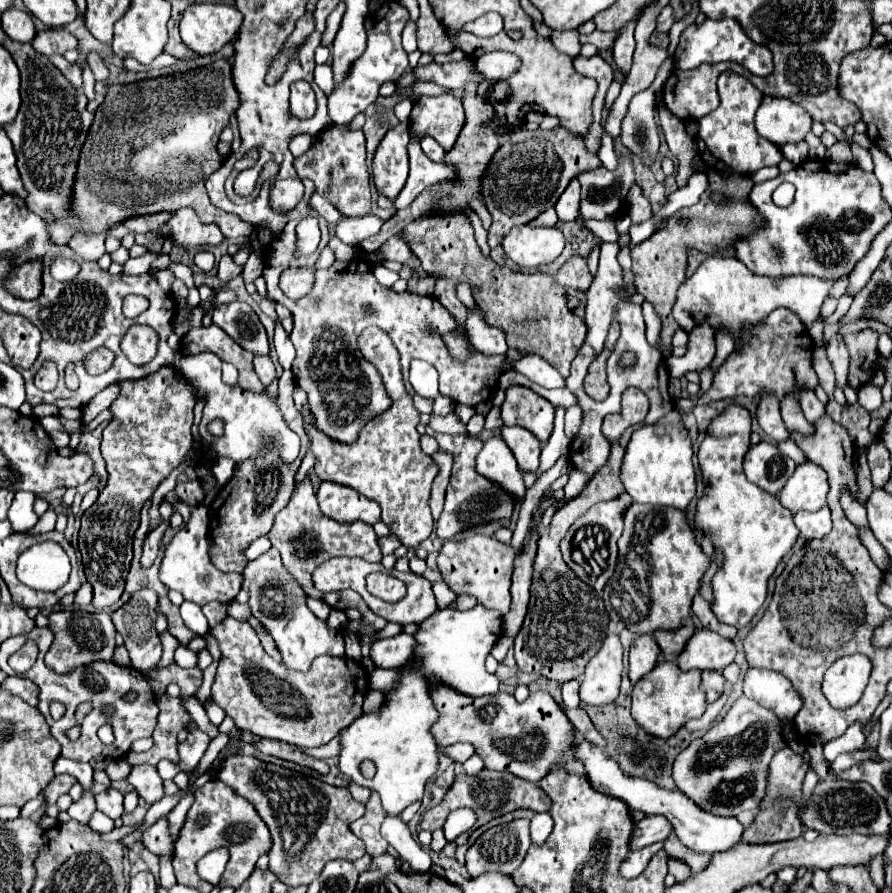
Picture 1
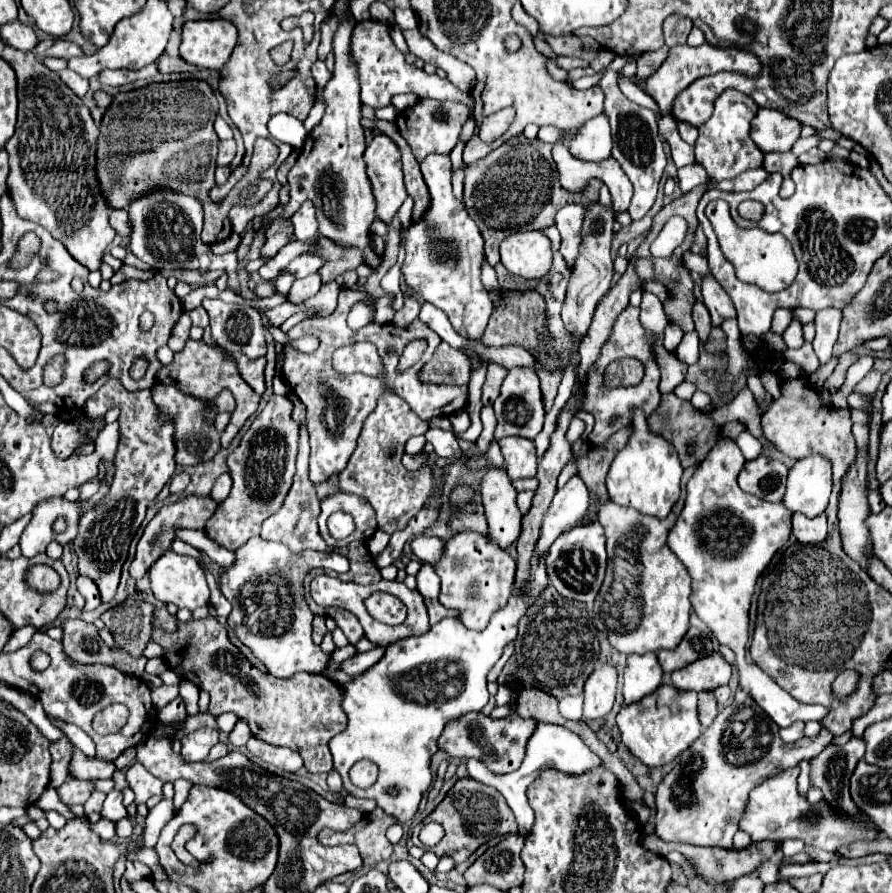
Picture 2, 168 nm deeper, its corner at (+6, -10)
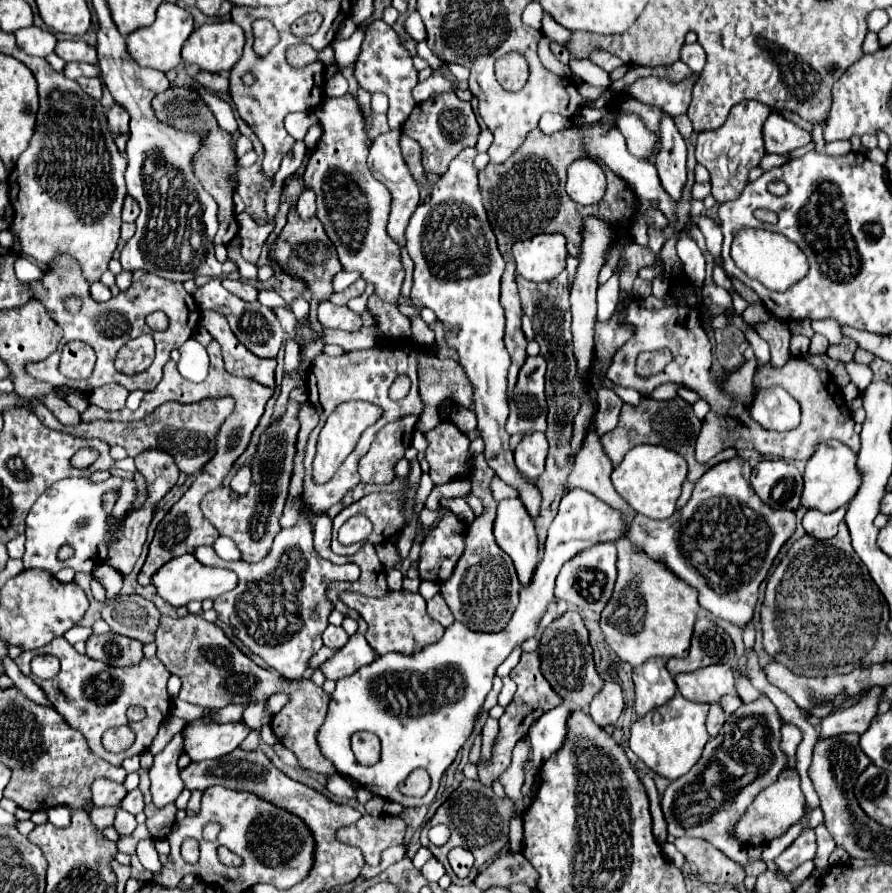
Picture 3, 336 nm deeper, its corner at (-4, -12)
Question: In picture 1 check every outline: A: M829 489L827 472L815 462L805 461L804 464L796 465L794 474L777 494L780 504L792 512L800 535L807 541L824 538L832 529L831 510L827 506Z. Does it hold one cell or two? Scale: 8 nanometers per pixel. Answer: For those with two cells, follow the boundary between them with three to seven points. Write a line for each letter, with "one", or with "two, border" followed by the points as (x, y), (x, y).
A: two, border (826, 505), (816, 511), (800, 510), (793, 514)

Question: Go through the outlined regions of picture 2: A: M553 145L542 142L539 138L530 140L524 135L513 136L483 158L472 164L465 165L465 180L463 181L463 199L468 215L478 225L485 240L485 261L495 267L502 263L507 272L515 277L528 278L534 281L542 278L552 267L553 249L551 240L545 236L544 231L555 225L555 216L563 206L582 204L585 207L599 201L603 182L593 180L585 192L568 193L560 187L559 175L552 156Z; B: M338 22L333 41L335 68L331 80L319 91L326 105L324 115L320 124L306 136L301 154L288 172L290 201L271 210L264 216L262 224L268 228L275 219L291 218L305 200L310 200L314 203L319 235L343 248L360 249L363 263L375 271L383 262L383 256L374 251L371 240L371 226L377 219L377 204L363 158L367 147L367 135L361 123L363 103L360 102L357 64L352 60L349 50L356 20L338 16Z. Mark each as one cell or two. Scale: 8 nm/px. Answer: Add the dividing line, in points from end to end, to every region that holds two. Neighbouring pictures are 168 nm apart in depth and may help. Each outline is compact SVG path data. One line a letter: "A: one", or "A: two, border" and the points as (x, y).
A: two, border (542, 231), (531, 229), (510, 233), (498, 246), (501, 262)
B: one

